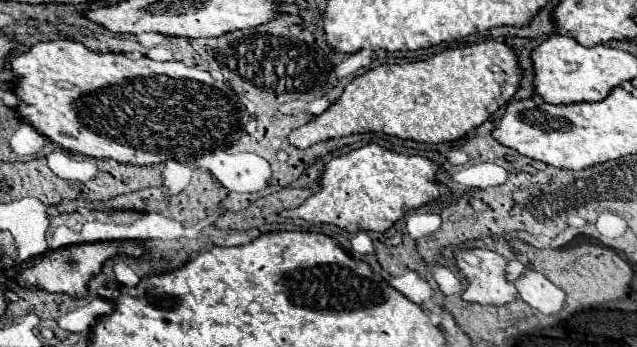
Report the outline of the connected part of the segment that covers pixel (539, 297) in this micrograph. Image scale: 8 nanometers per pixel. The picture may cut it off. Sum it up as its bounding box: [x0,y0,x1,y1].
[507,260,565,314]

